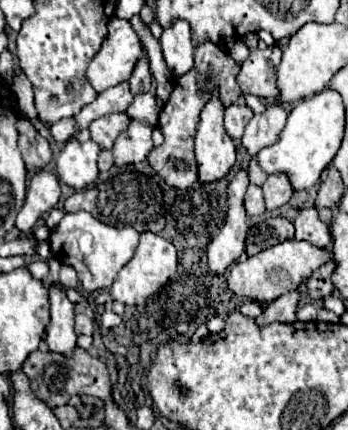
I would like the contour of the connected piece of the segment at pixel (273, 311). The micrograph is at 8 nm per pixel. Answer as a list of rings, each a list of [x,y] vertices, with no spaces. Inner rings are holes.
[[[293,291],[293,293],[287,293],[279,299],[275,299],[273,303],[269,303],[263,313],[255,319],[259,327],[265,327],[273,321],[279,321],[279,323],[293,323],[295,321],[295,311],[297,311],[297,301],[299,301],[299,293]]]

